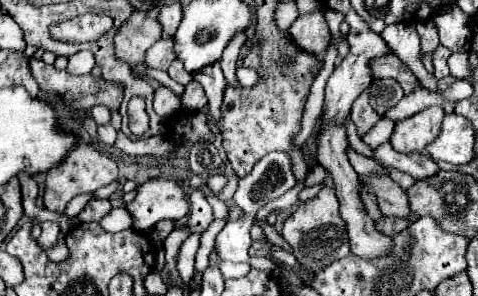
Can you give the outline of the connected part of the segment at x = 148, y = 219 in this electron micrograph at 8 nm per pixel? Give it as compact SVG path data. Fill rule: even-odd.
M155 177L137 187L133 203L125 205L133 215L133 229L147 233L157 221L179 221L189 213L189 199L175 179Z

